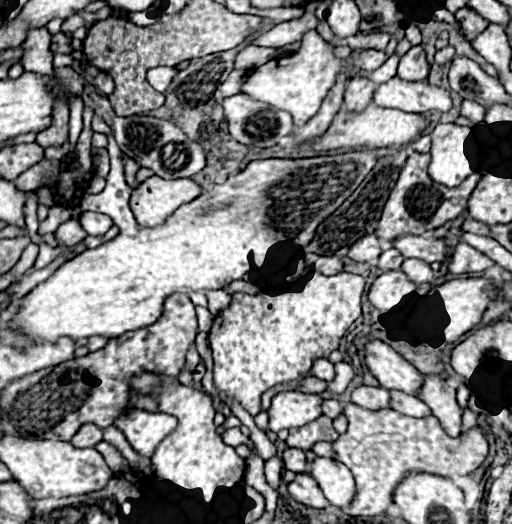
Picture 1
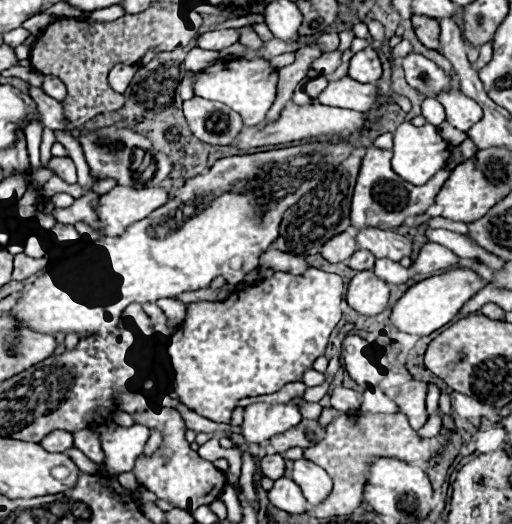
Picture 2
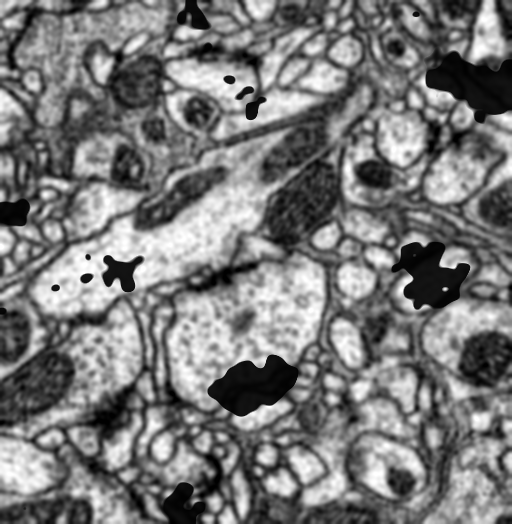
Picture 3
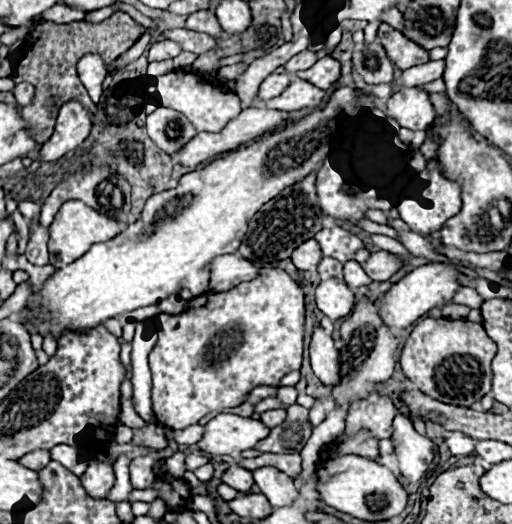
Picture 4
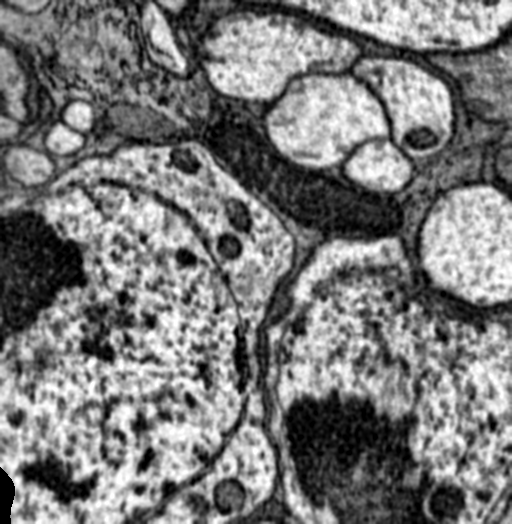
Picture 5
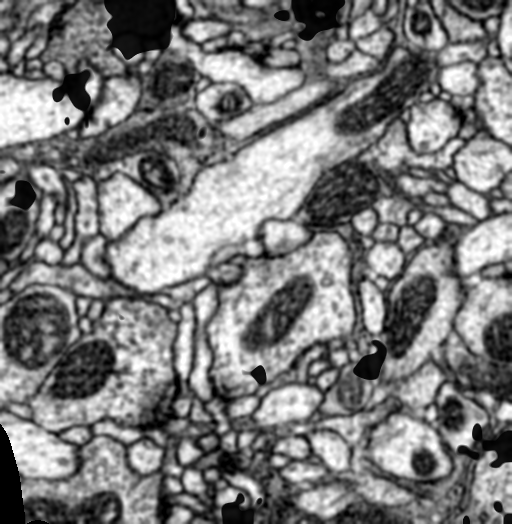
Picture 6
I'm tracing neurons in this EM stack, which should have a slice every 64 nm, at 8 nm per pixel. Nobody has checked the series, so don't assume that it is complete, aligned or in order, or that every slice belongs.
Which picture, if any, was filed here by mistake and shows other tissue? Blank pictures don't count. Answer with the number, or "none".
5

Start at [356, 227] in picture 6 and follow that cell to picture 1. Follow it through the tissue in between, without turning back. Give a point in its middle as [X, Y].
[366, 250]

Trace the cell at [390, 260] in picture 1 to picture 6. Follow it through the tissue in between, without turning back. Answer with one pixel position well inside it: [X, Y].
[384, 234]

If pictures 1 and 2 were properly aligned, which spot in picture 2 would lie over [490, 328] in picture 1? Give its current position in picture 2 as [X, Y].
[463, 324]

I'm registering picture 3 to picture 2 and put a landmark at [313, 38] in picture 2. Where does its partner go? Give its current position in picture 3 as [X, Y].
[293, 25]

